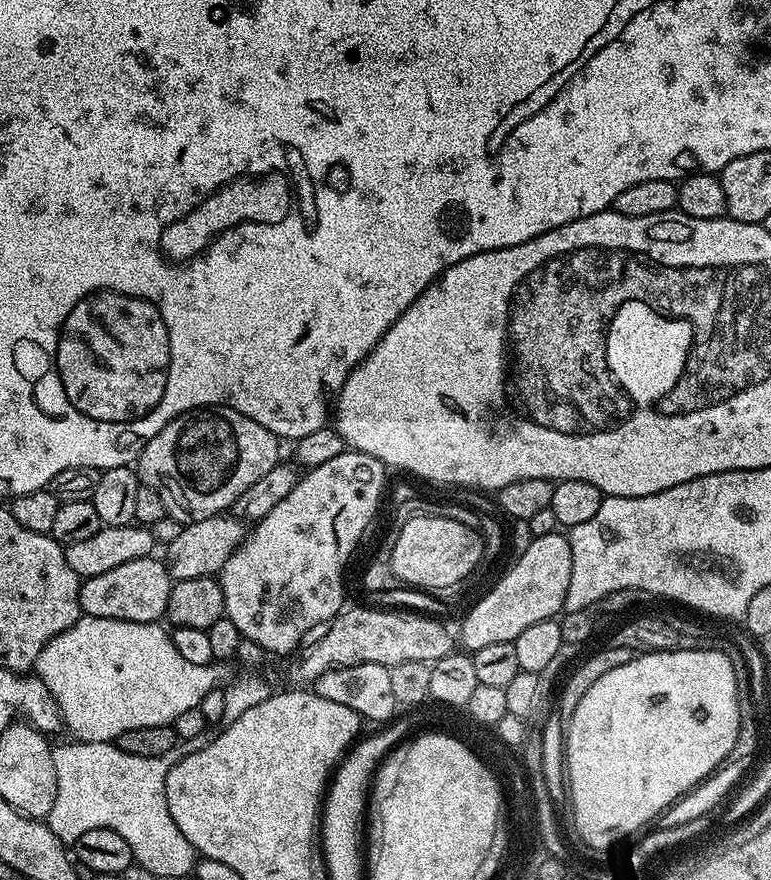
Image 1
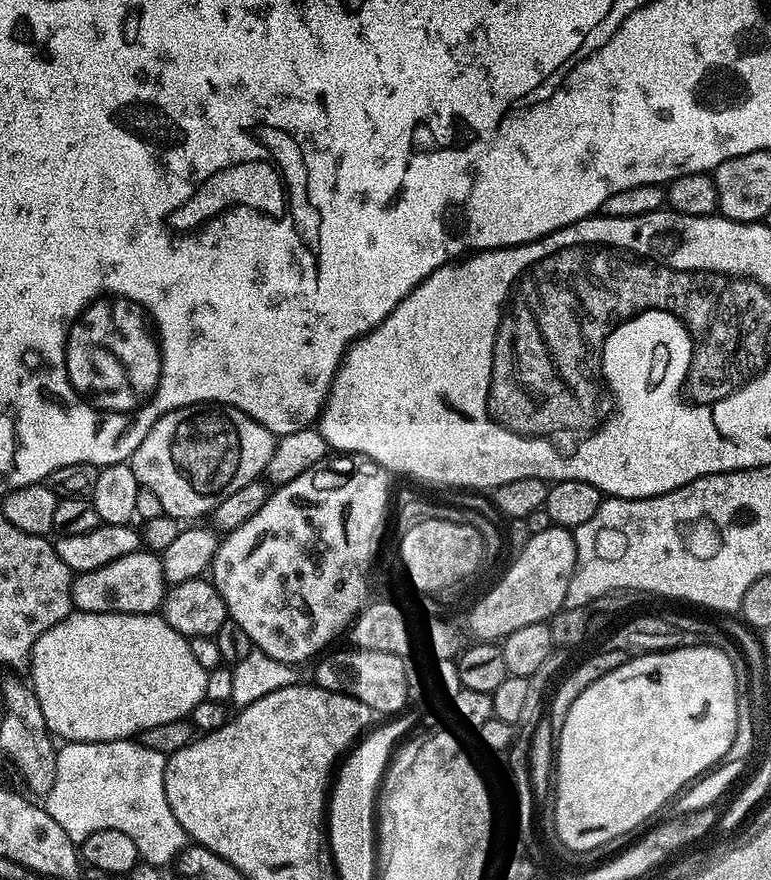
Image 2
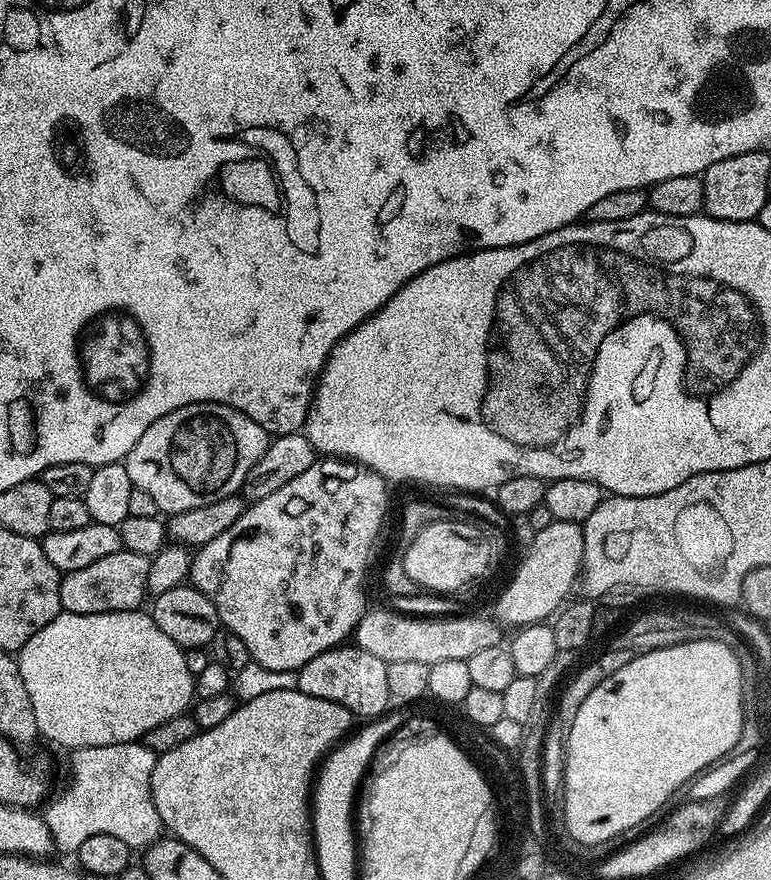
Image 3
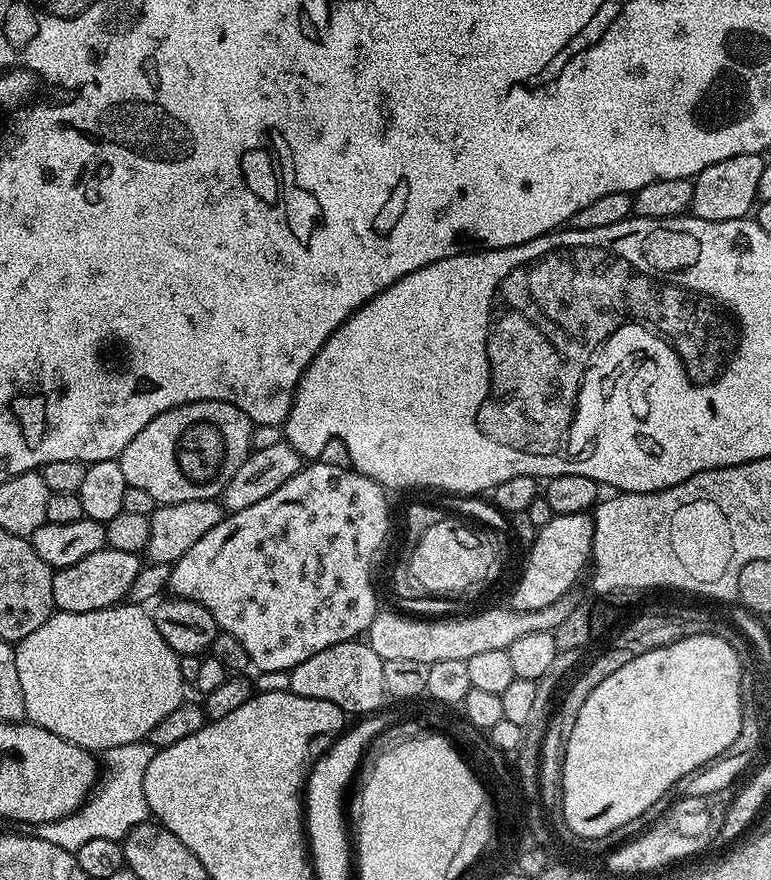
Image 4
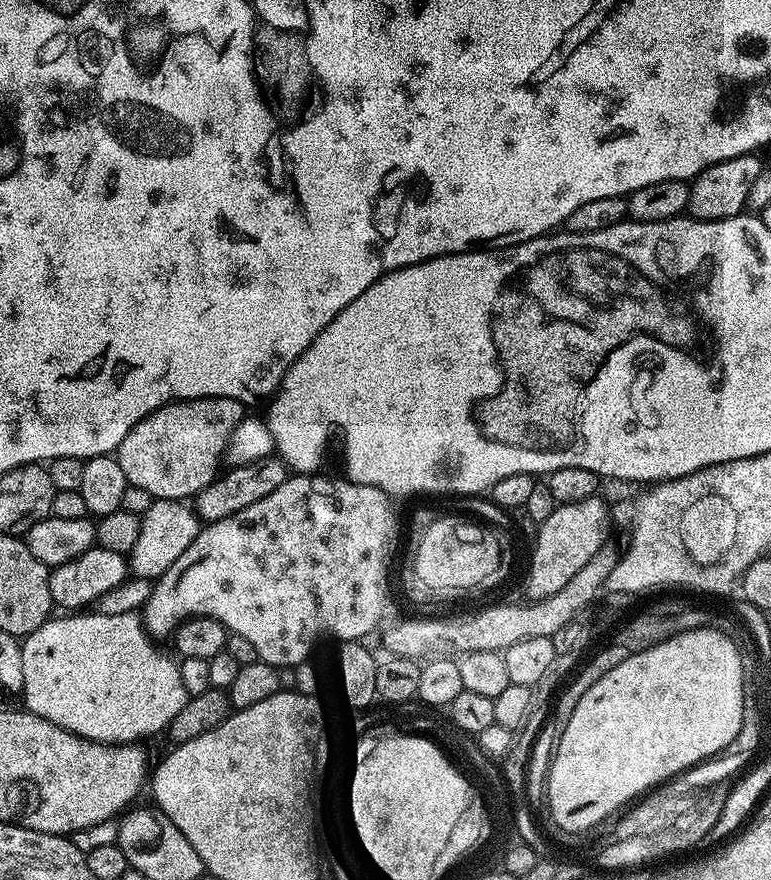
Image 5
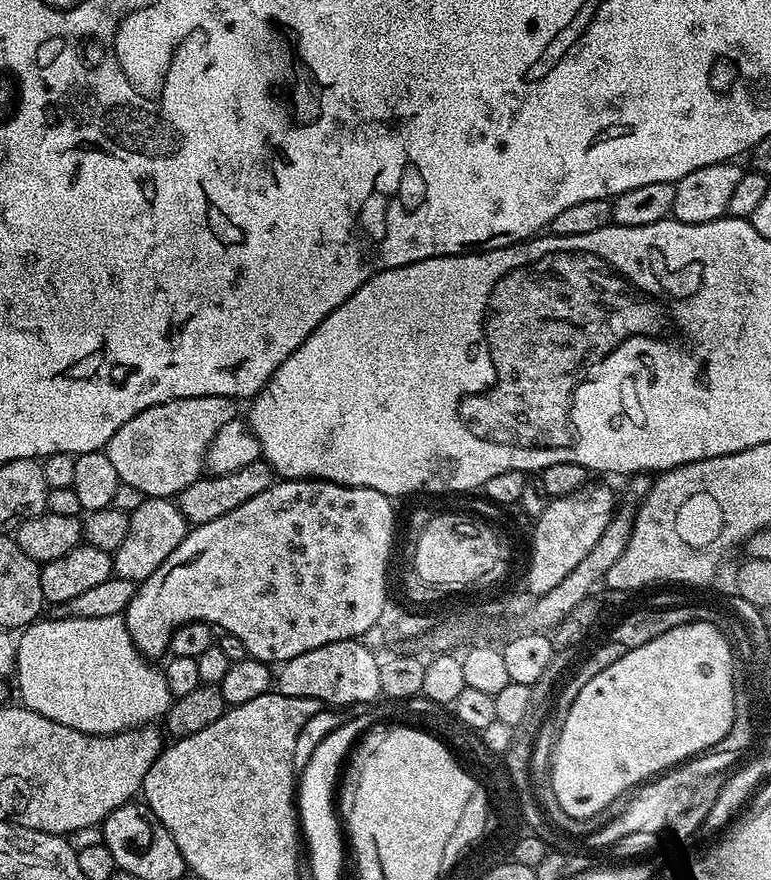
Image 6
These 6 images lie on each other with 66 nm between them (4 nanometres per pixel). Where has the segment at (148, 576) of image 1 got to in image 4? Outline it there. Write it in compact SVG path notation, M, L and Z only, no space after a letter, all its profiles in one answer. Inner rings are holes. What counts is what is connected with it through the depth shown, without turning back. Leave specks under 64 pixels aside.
M105 546L94 554L74 562L74 566L58 568L52 574L52 602L61 612L88 612L113 608L127 597L142 567L141 557L134 553Z

